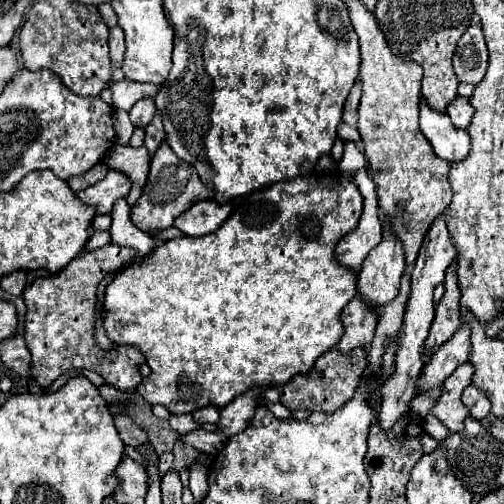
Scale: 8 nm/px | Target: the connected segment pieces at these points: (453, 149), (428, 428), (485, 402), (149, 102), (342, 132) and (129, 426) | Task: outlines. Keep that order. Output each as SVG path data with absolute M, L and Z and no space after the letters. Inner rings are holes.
M421 102L421 132L433 146L433 152L445 162L461 162L469 154L471 138L465 130L453 126L445 112L437 112Z
M431 413L423 419L423 429L426 434L438 442L443 441L449 435L449 430Z
M475 384L467 386L465 394L463 394L463 404L469 408L471 416L477 420L483 420L485 416L491 414L491 402L487 398L487 394L483 390L479 390Z
M145 98L145 100L137 102L137 104L129 110L129 120L131 120L131 124L133 124L135 128L145 128L145 126L151 122L151 118L153 118L155 112L157 112L157 108L155 108L153 98Z
M344 122L339 125L337 133L341 139L352 140L359 143L361 142L359 131L355 127L352 127Z
M117 414L115 416L115 424L117 424L117 430L121 434L121 440L133 448L137 446L143 446L143 444L149 444L149 438L147 434L129 418L129 416L123 416L123 414Z

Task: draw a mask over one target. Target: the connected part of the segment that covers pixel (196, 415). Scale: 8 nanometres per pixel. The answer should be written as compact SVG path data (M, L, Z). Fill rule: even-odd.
M205 406L201 410L195 410L193 412L193 420L197 424L205 424L205 422L217 422L219 420L219 408L217 406Z

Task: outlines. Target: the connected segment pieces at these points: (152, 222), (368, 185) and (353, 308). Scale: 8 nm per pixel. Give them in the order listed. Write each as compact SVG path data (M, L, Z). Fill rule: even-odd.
M163 142L151 160L151 172L149 172L143 196L139 198L137 206L131 208L131 220L143 232L163 230L163 228L173 226L175 218L179 214L183 214L185 210L189 210L189 206L197 204L199 200L209 200L209 198L213 198L213 190L209 190L201 182L199 174L193 170L193 166L181 162L177 158L177 154L173 154L173 150L169 150L169 144Z
M369 166L353 172L351 180L363 196L363 216L359 220L359 226L337 244L335 254L339 264L359 272L367 254L381 242L383 226L379 220L379 204L377 204L379 198L375 192L375 182Z
M359 294L343 308L341 314L341 322L345 326L345 334L339 340L339 344L335 348L339 350L353 350L357 346L367 348L373 340L375 334L375 326L377 326L377 310L367 304Z

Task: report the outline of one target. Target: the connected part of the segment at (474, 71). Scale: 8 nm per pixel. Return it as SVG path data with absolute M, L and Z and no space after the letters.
M471 24L455 48L453 66L459 82L479 84L487 72L487 46L479 24Z

